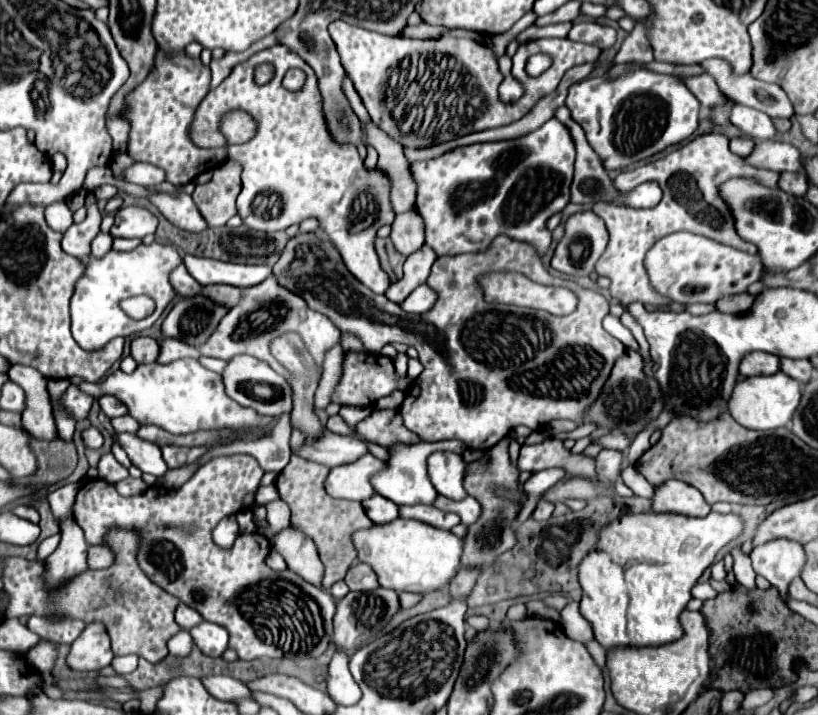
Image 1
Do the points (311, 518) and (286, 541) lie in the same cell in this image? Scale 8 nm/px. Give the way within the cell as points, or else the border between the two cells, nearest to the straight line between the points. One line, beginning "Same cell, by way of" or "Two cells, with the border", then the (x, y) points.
Two cells, with the border (290, 526), (295, 530), (301, 531), (304, 535), (307, 535), (307, 538), (311, 539), (311, 542), (314, 542), (325, 569), (322, 588)

